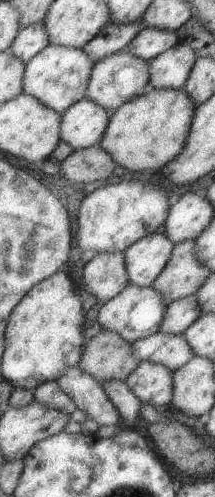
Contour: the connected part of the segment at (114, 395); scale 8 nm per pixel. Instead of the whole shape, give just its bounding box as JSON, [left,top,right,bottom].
[102,379,143,429]

